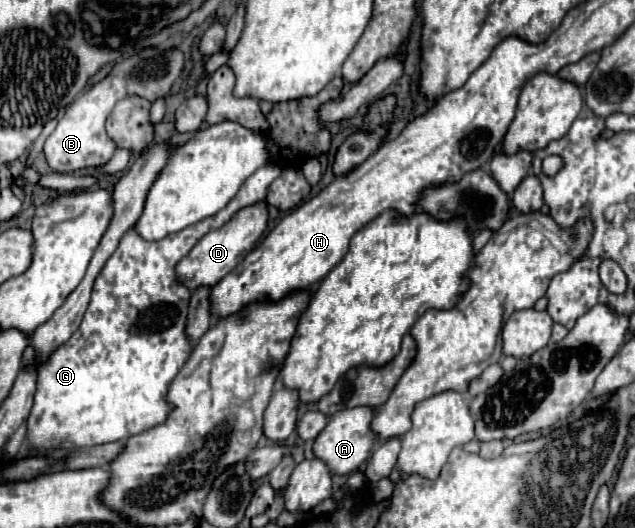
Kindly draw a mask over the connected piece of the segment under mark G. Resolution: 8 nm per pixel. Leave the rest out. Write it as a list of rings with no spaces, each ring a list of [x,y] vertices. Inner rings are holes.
[[[262,166],[258,168],[242,186],[242,190],[236,194],[236,198],[218,214],[200,220],[194,226],[184,228],[182,232],[170,234],[158,242],[148,242],[140,238],[134,230],[128,230],[116,252],[110,256],[106,266],[102,268],[102,276],[96,278],[92,288],[92,298],[88,304],[88,310],[84,312],[84,320],[80,328],[72,334],[72,338],[58,346],[46,360],[38,360],[32,346],[24,350],[22,366],[34,366],[36,368],[36,394],[34,394],[34,406],[28,416],[28,448],[30,452],[42,452],[42,450],[54,450],[54,448],[82,448],[82,446],[96,446],[96,444],[108,444],[108,442],[120,442],[134,434],[140,434],[156,424],[162,424],[170,412],[170,406],[164,400],[164,394],[178,374],[178,370],[184,366],[188,354],[190,354],[190,342],[184,336],[184,324],[186,324],[186,310],[188,300],[192,292],[182,286],[176,280],[176,264],[180,258],[184,258],[192,246],[210,230],[220,228],[226,224],[232,216],[238,214],[238,210],[246,206],[260,204],[266,198],[266,190],[270,182],[282,174],[286,168],[280,166]]]

